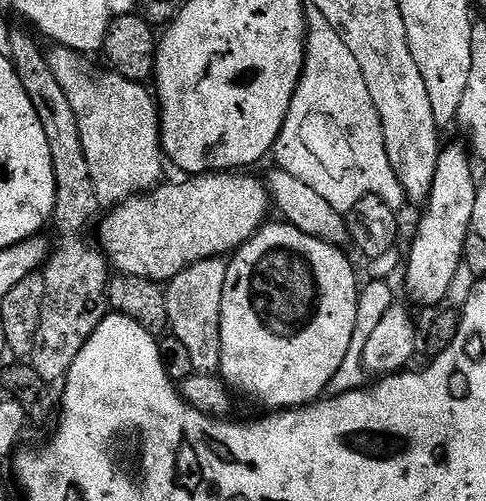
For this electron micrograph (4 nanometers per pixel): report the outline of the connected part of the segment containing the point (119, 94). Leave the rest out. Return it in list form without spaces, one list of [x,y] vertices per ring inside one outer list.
[[[53,47],[47,53],[51,71],[59,79],[71,111],[75,111],[83,155],[87,155],[87,168],[91,170],[97,198],[102,206],[112,207],[162,184],[161,172],[167,166],[167,158],[161,147],[159,106],[142,82],[128,81],[112,71],[100,77],[81,57],[84,56],[78,50],[64,47]]]

